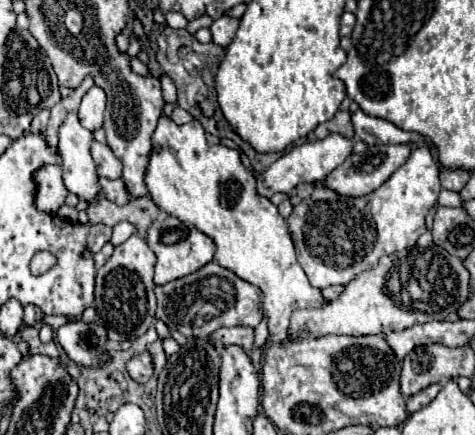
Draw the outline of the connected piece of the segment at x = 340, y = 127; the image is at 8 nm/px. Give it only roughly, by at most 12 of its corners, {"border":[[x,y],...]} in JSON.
{"border":[[336,112],[334,118],[314,130],[316,138],[328,134],[354,136],[350,112]]}

